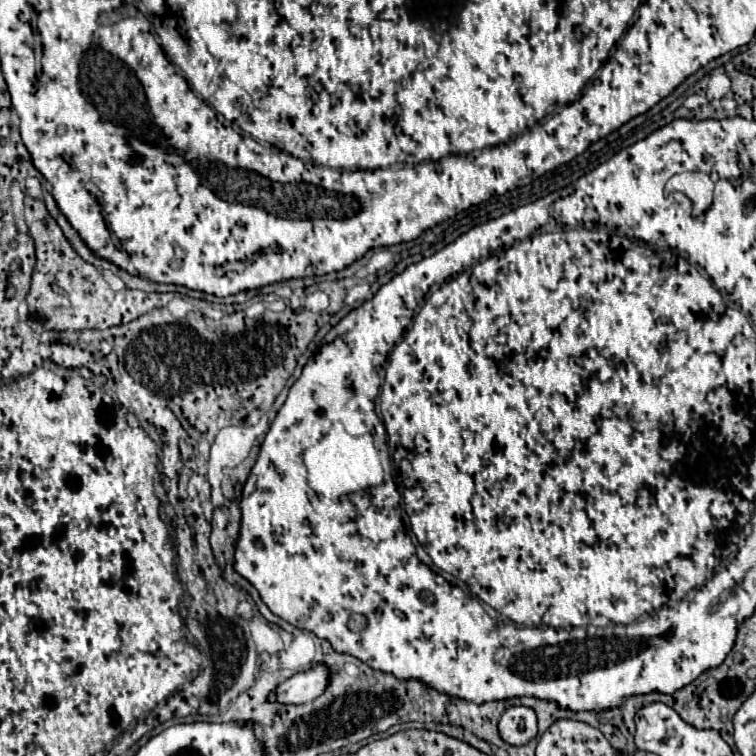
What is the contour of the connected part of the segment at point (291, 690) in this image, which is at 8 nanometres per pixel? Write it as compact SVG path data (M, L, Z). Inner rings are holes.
M317 663L307 671L295 673L291 679L283 681L283 685L279 685L279 689L275 689L275 701L279 703L293 703L293 705L301 705L307 701L317 699L329 685L331 679L331 669L325 663Z

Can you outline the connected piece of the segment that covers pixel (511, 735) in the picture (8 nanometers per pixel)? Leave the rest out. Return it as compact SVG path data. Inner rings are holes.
M511 707L499 719L499 733L511 745L525 745L537 735L537 715L529 707Z

